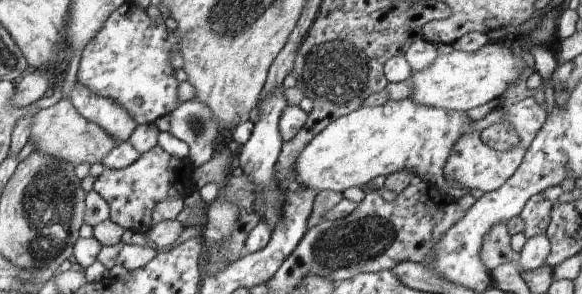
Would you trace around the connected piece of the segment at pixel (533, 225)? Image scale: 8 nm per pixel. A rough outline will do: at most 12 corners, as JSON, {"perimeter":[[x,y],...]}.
{"perimeter":[[532,195],[519,216],[528,238],[545,233],[552,201]]}

